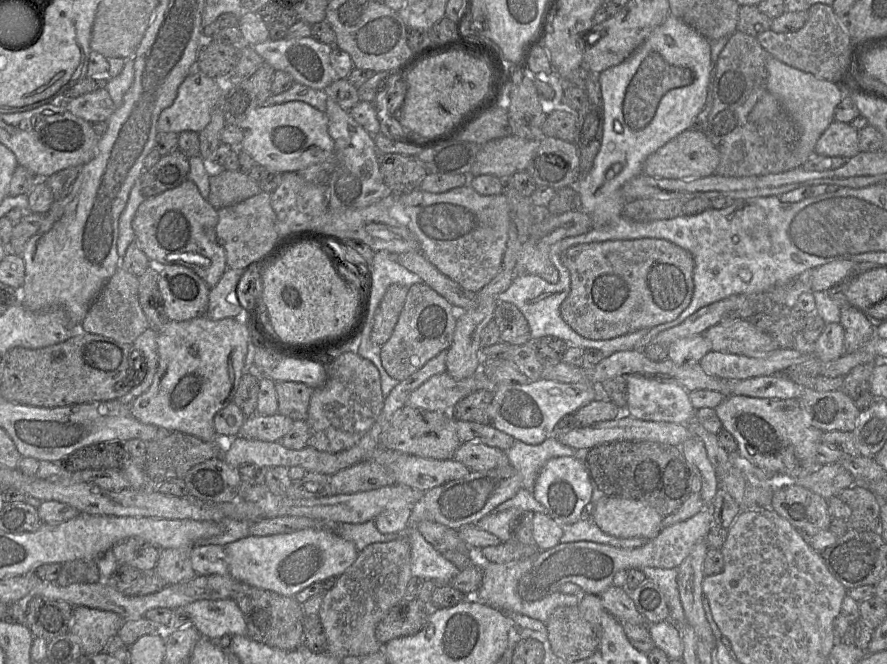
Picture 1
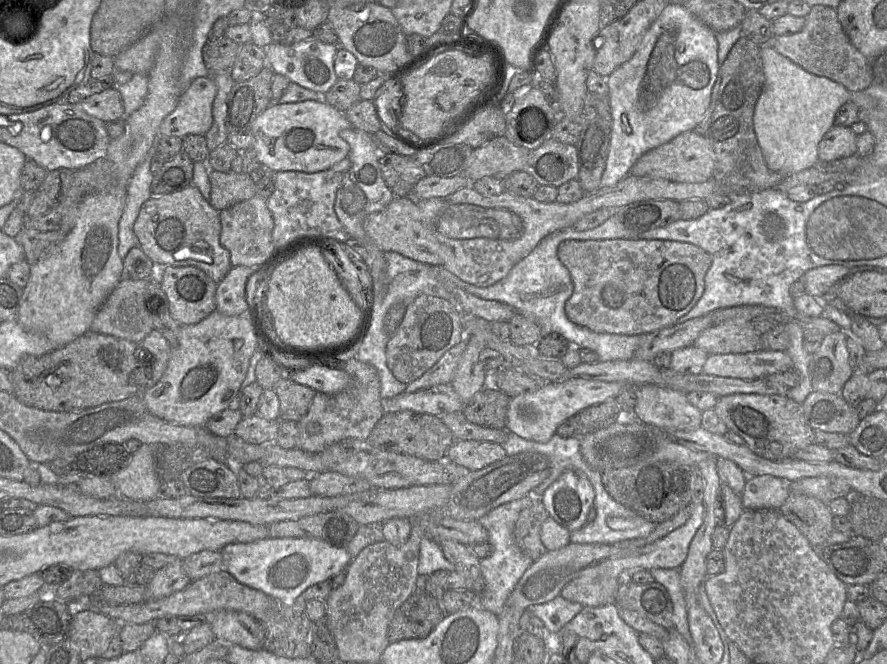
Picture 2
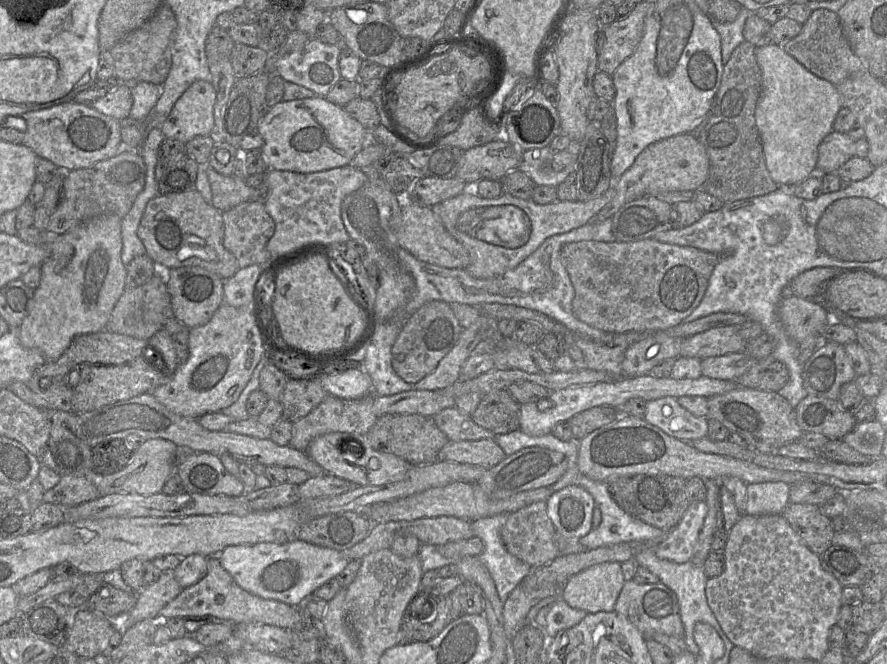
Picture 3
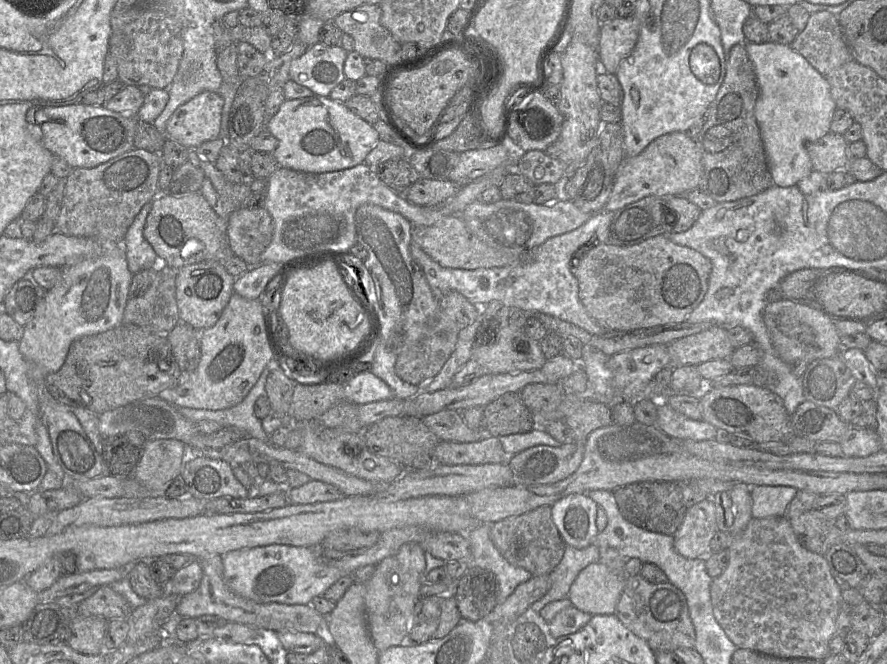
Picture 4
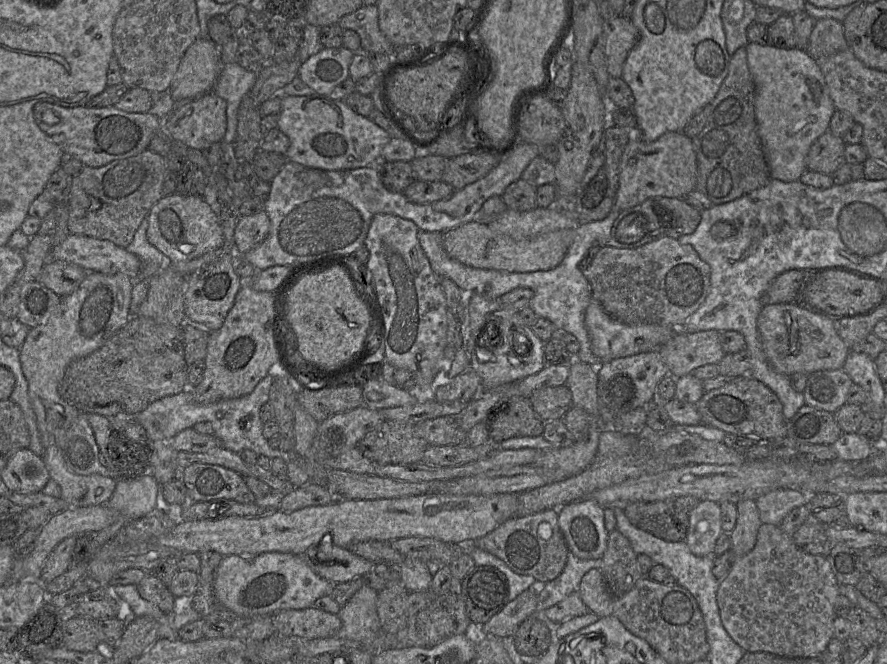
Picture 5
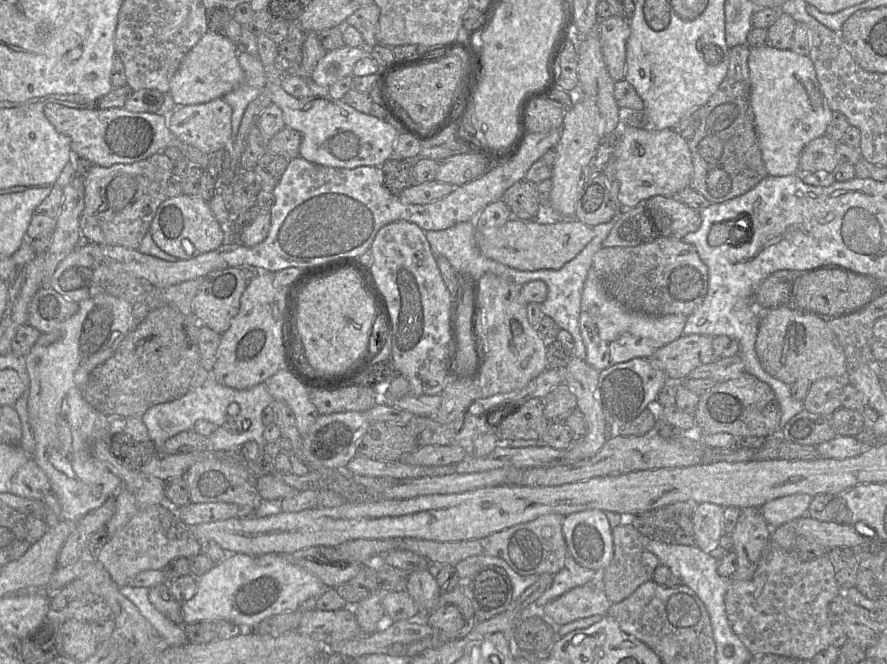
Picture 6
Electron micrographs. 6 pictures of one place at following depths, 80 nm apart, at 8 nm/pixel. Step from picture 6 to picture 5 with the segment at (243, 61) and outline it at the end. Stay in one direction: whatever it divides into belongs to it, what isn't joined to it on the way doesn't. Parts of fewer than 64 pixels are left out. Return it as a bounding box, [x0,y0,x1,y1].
[213,62,257,143]

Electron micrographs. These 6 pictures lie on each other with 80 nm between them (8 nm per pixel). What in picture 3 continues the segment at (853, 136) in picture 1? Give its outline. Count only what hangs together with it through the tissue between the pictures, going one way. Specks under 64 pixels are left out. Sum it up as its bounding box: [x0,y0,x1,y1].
[816,130,855,173]

